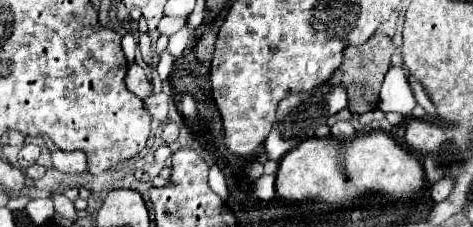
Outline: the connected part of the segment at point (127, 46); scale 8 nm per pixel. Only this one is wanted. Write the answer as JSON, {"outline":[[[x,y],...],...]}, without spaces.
{"outline":[[[127,33],[123,38],[122,38],[122,50],[125,54],[125,57],[127,59],[128,64],[134,63],[135,59],[135,50],[138,46],[137,40],[133,36],[132,33]]]}

